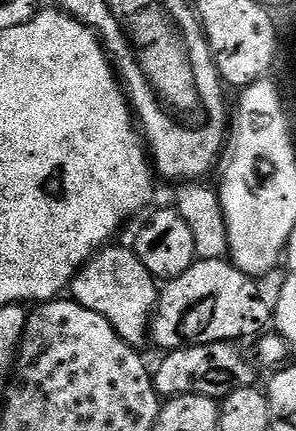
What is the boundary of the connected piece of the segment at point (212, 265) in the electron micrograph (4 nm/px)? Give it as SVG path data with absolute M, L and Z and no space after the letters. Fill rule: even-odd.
M229 259L201 260L195 262L180 278L169 281L161 289L158 306L150 322L152 344L161 350L175 348L191 348L201 344L225 344L227 342L242 342L245 336L257 337L265 333L272 324L272 308L264 297L258 293L258 288L251 277L234 267Z

